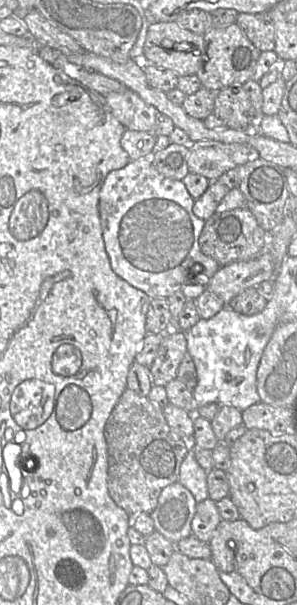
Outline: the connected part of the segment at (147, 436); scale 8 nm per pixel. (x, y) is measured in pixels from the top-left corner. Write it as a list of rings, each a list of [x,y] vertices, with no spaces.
[[[126,388],[113,408],[106,426],[105,439],[108,450],[108,492],[114,502],[131,517],[139,513],[150,514],[158,503],[161,491],[178,481],[180,466],[192,449],[193,437],[181,437],[167,423],[163,408]]]

